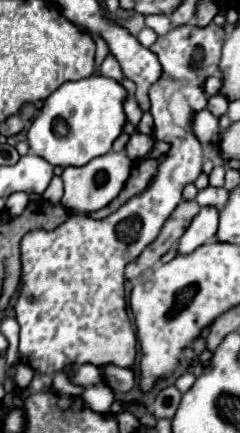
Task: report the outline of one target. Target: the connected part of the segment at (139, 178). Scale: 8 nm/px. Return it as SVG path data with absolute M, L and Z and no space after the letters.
M156 159L136 161L136 163L134 163L134 169L132 169L132 173L130 173L130 177L128 177L128 181L124 183L124 187L122 187L122 191L120 191L120 195L118 195L112 203L108 203L106 207L102 207L100 211L90 213L90 217L102 219L102 217L110 215L112 211L116 211L120 205L124 205L132 195L138 195L140 191L144 191L144 189L148 187L150 179L152 179L154 173L156 173L156 165L158 165Z

